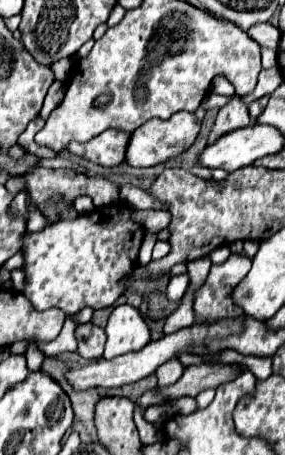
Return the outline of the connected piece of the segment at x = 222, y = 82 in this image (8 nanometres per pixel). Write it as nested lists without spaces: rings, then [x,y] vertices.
[[[217,76],[215,80],[213,80],[213,86],[211,86],[211,92],[215,92],[215,94],[223,94],[223,96],[233,96],[233,84],[227,80],[227,78],[223,78],[223,76]]]

